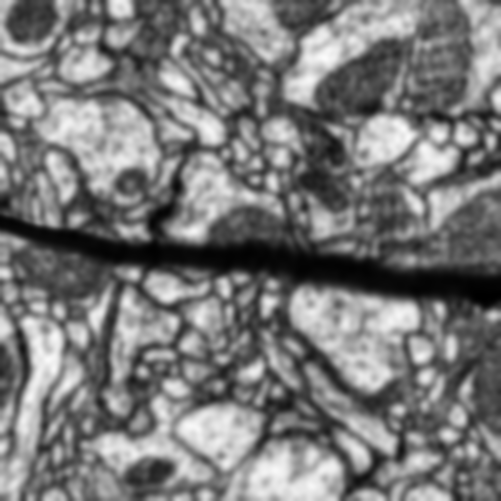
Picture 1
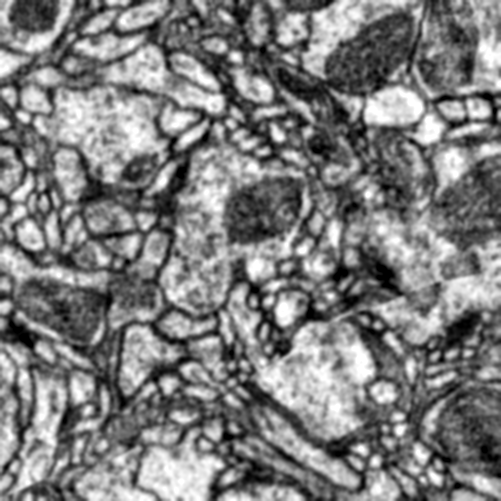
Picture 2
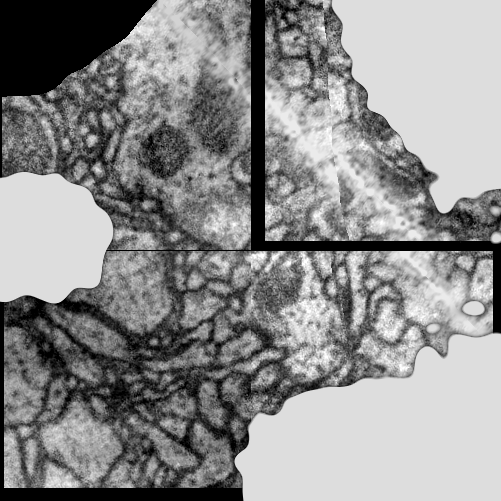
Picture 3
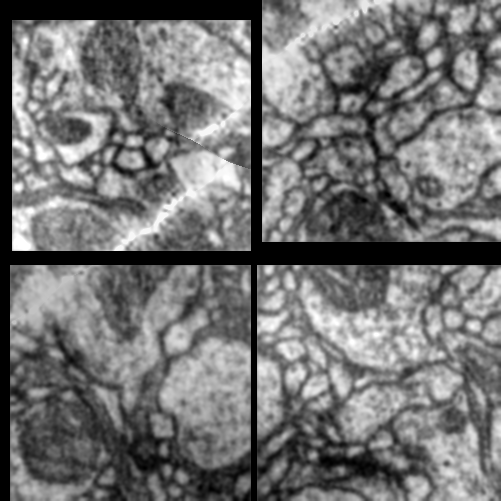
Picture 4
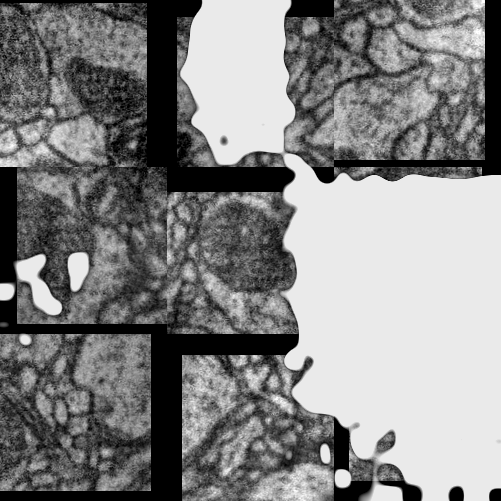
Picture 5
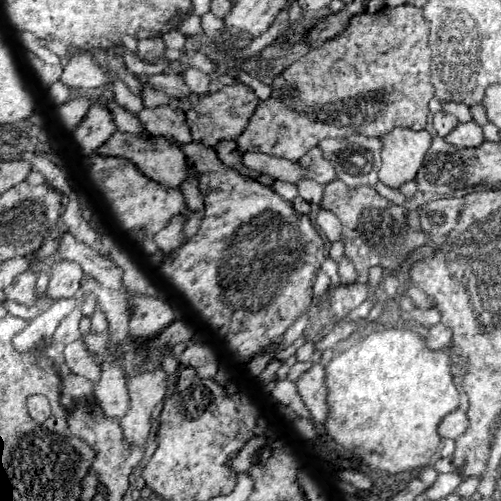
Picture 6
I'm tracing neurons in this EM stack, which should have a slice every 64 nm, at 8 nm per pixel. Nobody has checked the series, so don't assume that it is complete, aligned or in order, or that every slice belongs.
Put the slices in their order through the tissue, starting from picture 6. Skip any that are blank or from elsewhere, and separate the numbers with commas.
6, 4, 5, 1, 2, 3

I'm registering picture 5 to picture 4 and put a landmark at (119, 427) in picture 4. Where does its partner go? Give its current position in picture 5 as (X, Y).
(35, 413)

